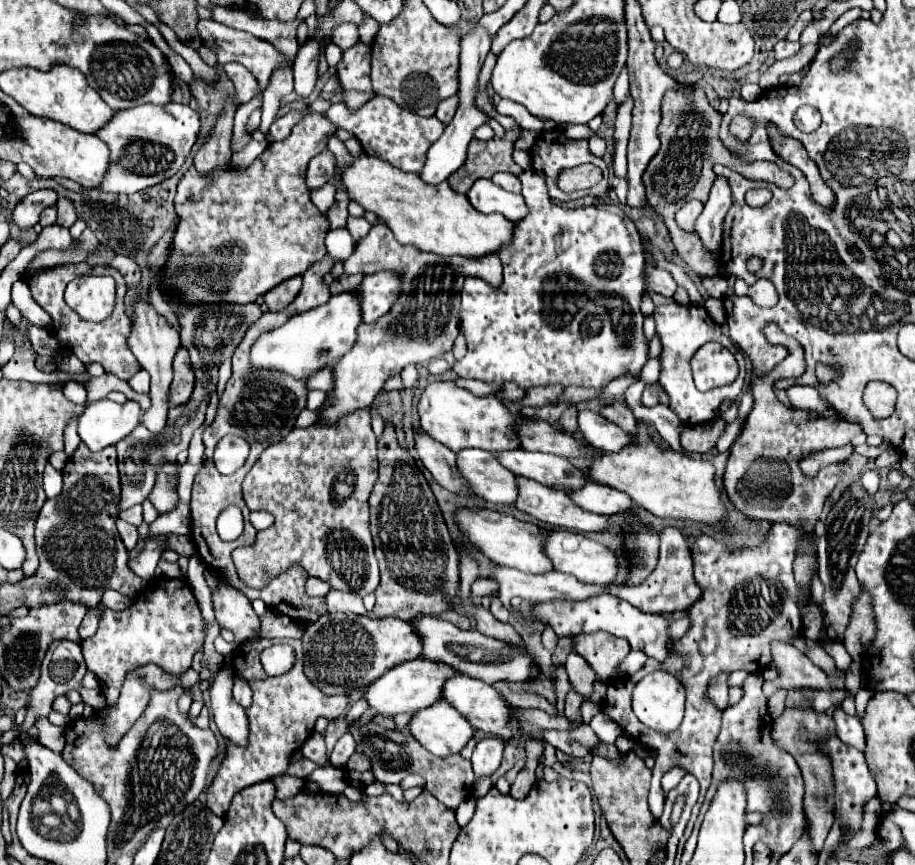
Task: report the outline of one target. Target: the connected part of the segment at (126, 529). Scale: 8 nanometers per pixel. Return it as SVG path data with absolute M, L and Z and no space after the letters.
M118 520L116 526L118 526L118 532L120 532L126 548L132 550L136 546L136 542L138 542L138 528L134 524L126 522L126 520Z

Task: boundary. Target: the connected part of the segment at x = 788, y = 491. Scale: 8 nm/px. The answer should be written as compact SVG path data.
M800 345L789 351L788 356L766 378L752 378L754 408L746 418L738 440L730 448L724 470L724 486L728 500L736 510L750 520L786 522L802 528L810 540L816 540L816 524L826 498L844 474L844 462L822 466L814 478L804 476L800 462L812 452L824 448L844 446L856 436L856 426L838 418L808 418L806 412L792 412L772 392L772 384L789 375L799 377L806 369L804 351Z

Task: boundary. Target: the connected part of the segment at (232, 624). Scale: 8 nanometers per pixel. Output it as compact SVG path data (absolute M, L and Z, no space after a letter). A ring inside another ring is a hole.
M220 580L218 592L212 592L212 600L216 620L222 628L234 634L234 644L240 646L246 640L260 638L260 618L256 616L250 600L242 592L226 586Z

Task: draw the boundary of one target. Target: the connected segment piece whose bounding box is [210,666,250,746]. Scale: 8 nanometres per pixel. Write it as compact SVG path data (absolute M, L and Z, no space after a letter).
M222 666L216 676L212 678L212 688L210 688L210 698L212 698L212 716L214 722L220 730L220 734L236 744L236 746L246 746L248 736L250 736L250 726L248 726L248 716L242 706L238 706L232 698L232 674L226 666Z

